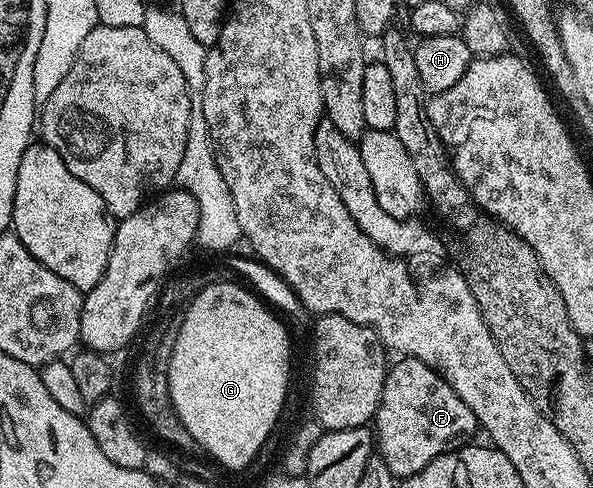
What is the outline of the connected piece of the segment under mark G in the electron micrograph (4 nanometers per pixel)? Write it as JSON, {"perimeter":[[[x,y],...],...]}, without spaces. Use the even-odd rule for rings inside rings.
{"perimeter":[[[236,283],[211,284],[196,293],[183,315],[167,369],[175,415],[198,446],[231,471],[249,466],[262,449],[263,442],[270,437],[283,411],[287,382],[291,379],[291,339],[283,319],[255,291],[246,286],[238,287]]]}

